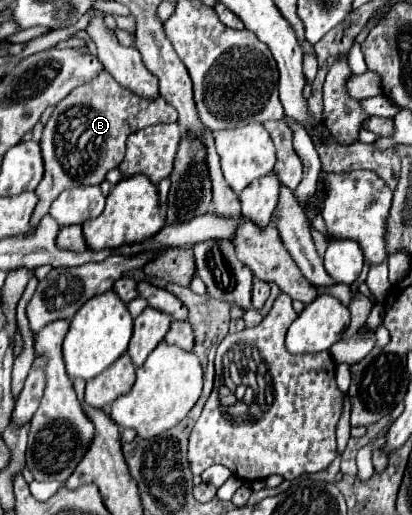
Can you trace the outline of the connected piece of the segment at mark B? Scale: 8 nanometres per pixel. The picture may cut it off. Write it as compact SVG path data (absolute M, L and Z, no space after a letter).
M101 72L97 80L91 80L89 84L83 84L75 88L65 100L61 100L49 122L43 128L41 136L41 154L45 162L45 174L39 186L35 188L35 194L39 196L39 202L35 206L35 212L31 216L31 228L35 228L41 218L49 212L51 202L67 188L77 186L89 186L89 184L101 184L105 180L105 174L119 166L119 162L125 156L125 140L131 132L137 132L145 126L153 126L159 122L175 122L177 112L165 104L163 98L159 100L141 100L139 96L133 96L133 92L121 88L109 72Z

